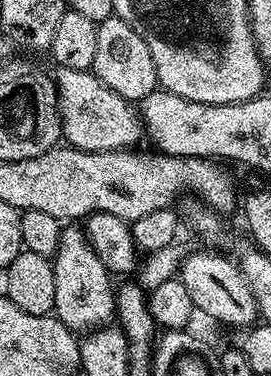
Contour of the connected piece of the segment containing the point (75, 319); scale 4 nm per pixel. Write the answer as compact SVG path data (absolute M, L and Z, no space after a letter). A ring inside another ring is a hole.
M72 222L60 229L58 250L52 260L54 270L54 315L71 332L87 334L103 328L116 315L116 293L113 277L88 241L79 223Z

